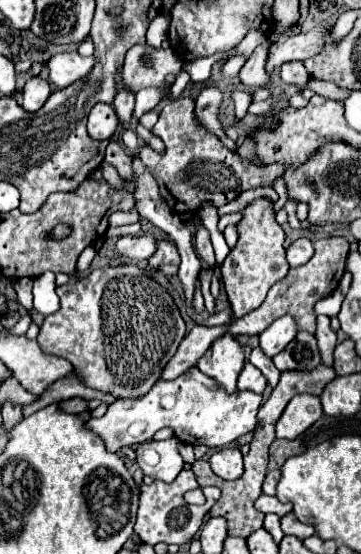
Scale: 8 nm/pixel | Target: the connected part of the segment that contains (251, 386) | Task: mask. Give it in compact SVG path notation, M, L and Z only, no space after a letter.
M246 363L238 375L238 389L246 389L246 391L260 395L264 391L264 387L266 387L266 377L254 365Z

